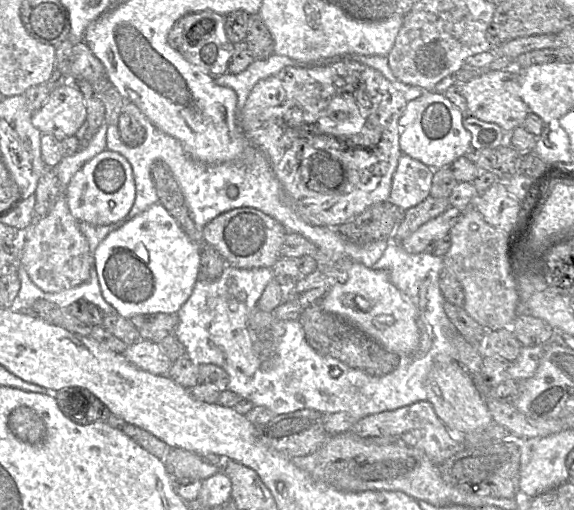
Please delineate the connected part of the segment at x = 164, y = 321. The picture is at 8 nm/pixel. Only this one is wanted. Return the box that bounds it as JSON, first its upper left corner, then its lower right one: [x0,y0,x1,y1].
[129,313,179,343]

